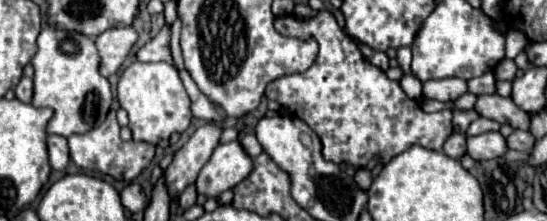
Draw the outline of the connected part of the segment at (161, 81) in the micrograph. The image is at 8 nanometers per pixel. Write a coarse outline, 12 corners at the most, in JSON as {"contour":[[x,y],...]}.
{"contour":[[130,64],[118,82],[134,140],[152,146],[192,120],[168,64]]}

